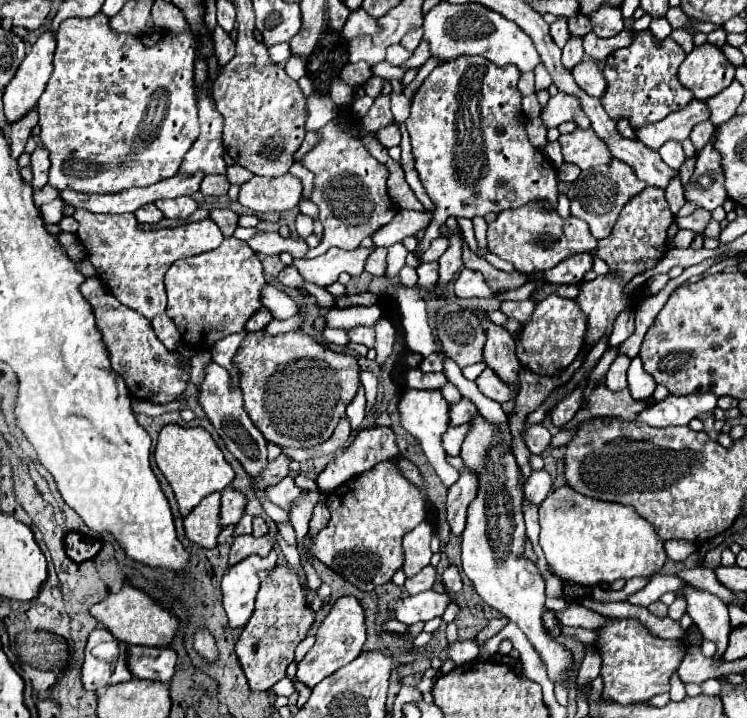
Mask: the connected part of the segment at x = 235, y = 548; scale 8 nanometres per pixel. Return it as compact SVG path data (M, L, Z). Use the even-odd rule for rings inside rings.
M240 535L234 539L232 547L230 547L230 559L228 563L234 565L242 559L246 559L248 555L260 555L266 557L272 549L270 543L270 535L262 535L262 537L254 537L254 535Z

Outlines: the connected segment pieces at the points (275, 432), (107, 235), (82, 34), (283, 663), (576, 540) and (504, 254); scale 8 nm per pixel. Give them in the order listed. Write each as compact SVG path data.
M260 331L250 333L236 353L236 367L242 373L240 389L246 413L266 441L280 447L312 447L324 443L360 387L356 357L334 353L298 331L274 337L262 335Z
M76 209L74 219L80 223L78 239L86 249L88 259L96 267L102 283L108 285L110 293L130 309L136 309L148 321L158 313L166 311L166 291L164 275L176 259L186 259L204 251L216 249L224 235L218 225L210 219L180 225L174 229L138 229L136 217L132 213L90 213Z
M96 13L92 17L68 17L60 23L56 33L56 53L54 53L54 71L52 77L38 101L40 109L40 139L42 145L50 151L50 185L58 191L72 189L82 193L118 193L122 189L130 187L146 187L156 181L174 177L178 173L178 167L182 163L182 157L186 155L186 149L194 143L194 137L198 137L198 113L194 109L194 57L196 57L196 41L192 33L164 33L160 43L156 47L144 47L138 37L128 35L116 35L109 26L109 18L104 13Z
M276 567L270 577L262 577L254 617L250 617L236 643L236 653L252 691L266 691L286 677L286 667L294 661L294 649L306 637L312 621L314 613L304 601L304 589L294 571Z
M570 485L554 489L540 503L540 547L554 575L578 585L652 577L666 561L664 541L656 537L654 527L646 523L634 507L586 497Z
M530 201L522 209L510 209L498 213L498 217L488 223L488 249L500 259L512 263L522 273L548 271L556 267L562 259L596 249L596 239L592 237L586 221L568 215L566 219L558 215L556 209L546 201Z

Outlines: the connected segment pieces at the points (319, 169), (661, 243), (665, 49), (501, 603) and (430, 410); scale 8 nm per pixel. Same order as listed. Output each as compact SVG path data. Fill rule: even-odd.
M338 107L336 119L316 131L320 141L300 159L300 163L314 173L314 189L310 199L318 205L320 223L324 225L320 245L308 251L308 259L324 255L330 247L356 249L364 237L370 237L374 231L390 223L398 213L388 197L388 167L376 161L362 141L354 137L358 127L358 117L352 107Z
M646 187L642 193L634 195L624 209L620 211L616 225L612 233L606 239L598 241L598 257L608 261L610 273L598 275L594 281L580 281L578 283L578 305L580 311L586 315L586 335L582 353L586 355L600 339L608 337L612 333L614 321L624 309L634 309L640 297L640 289L634 289L632 293L624 293L626 285L640 273L652 269L666 251L666 231L672 221L672 213L668 209L668 203L664 199L664 189L658 187Z
M650 29L632 33L632 43L610 53L602 71L608 85L600 101L610 119L614 121L628 119L630 127L637 130L661 121L666 115L688 105L694 99L694 95L684 85L680 85L676 77L684 57L686 57L684 49L672 37L660 41L652 35Z
M480 415L474 417L472 425L474 429L466 435L460 457L480 475L480 489L468 507L468 521L462 533L462 569L474 583L478 595L524 631L546 663L552 683L564 687L574 683L576 689L580 689L570 669L574 667L572 651L552 639L542 623L542 613L546 609L544 577L538 573L536 565L524 557L524 519L520 509L522 493L516 487L518 465L514 457L506 453L506 447L500 445L498 433Z
M408 389L404 393L404 397L398 403L398 411L400 411L400 421L402 427L412 433L420 445L424 455L428 457L430 465L436 469L438 477L442 479L442 483L446 487L450 487L452 483L456 483L458 479L458 471L446 461L446 451L442 449L442 435L448 431L450 427L450 405L448 401L442 397L440 391L418 391L418 389Z

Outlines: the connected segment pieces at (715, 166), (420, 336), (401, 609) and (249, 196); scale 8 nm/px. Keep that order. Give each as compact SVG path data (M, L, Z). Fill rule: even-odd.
M716 133L712 135L706 149L698 153L696 169L690 179L690 185L684 189L684 195L690 203L704 207L708 211L714 211L720 207L726 199L726 187L724 187L724 169L720 163L720 153L714 149Z
M400 287L396 301L400 307L402 327L404 327L404 337L406 337L408 349L412 349L424 357L434 351L442 353L442 347L438 343L434 343L432 329L428 325L426 303L420 297L420 293L416 289Z
M430 589L414 597L398 599L396 603L392 603L392 611L396 613L398 621L412 625L416 621L428 621L428 619L440 617L450 603L452 599L448 593L438 593Z
M290 173L282 177L252 177L240 187L240 203L252 211L286 211L294 209L302 197L300 179Z

